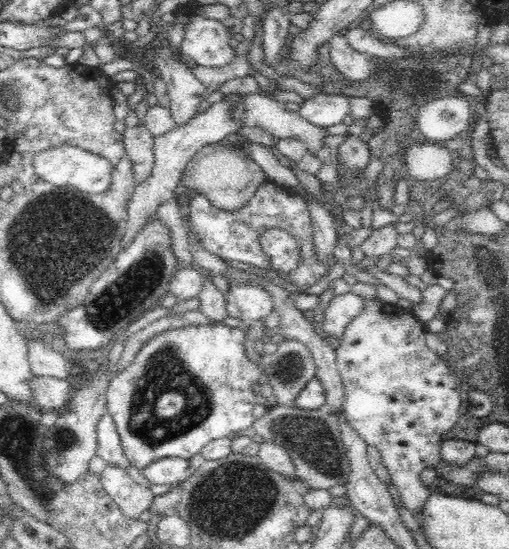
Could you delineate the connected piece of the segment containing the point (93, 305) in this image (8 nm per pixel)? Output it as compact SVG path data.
M152 215L148 219L148 223L138 231L133 239L130 248L121 251L108 271L104 271L104 275L92 285L87 302L82 307L68 311L68 315L64 315L64 319L60 319L58 327L66 329L67 334L63 339L70 349L93 351L110 348L112 343L127 331L131 322L138 320L144 313L160 305L162 299L170 293L170 283L181 268L179 260L173 253L172 235L170 228L158 216Z

